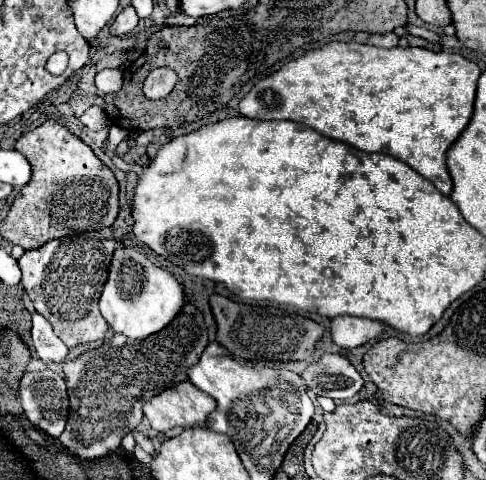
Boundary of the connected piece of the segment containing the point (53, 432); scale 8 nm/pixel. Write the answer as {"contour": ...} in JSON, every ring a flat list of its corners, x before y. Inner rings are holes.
{"contour":[[53,370,25,372,19,384,19,396,29,422,53,438,65,430,69,416,69,396,65,380]]}

